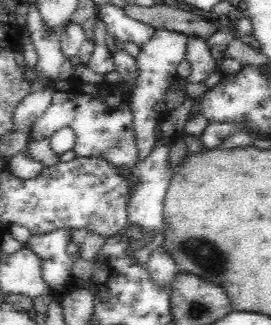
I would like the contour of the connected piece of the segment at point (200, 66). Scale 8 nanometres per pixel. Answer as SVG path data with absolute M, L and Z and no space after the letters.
M190 37L187 46L186 60L191 63L191 71L186 76L178 76L167 87L186 92L188 84L198 84L205 80L214 70L215 63L211 57L206 41L199 37Z

